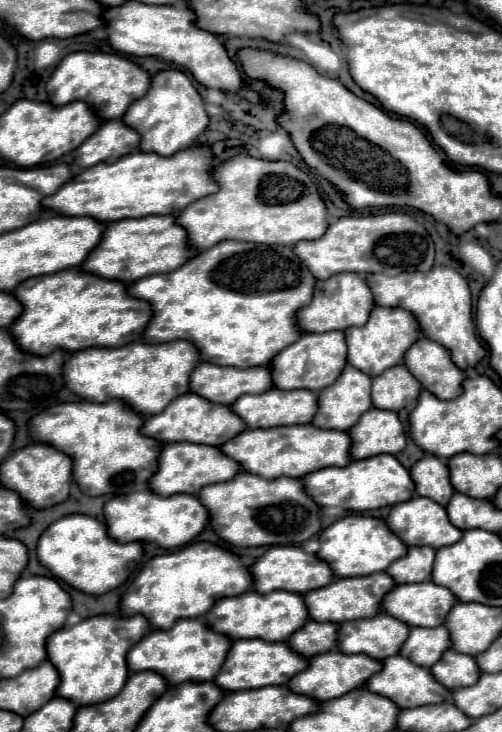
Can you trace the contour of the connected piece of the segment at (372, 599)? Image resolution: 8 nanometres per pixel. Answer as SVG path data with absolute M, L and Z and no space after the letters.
M372 573L364 577L350 577L350 579L332 579L330 585L314 589L312 593L304 593L304 605L308 609L308 617L314 621L328 621L328 623L342 623L352 619L368 619L380 613L382 597L394 587L396 583L386 573Z

